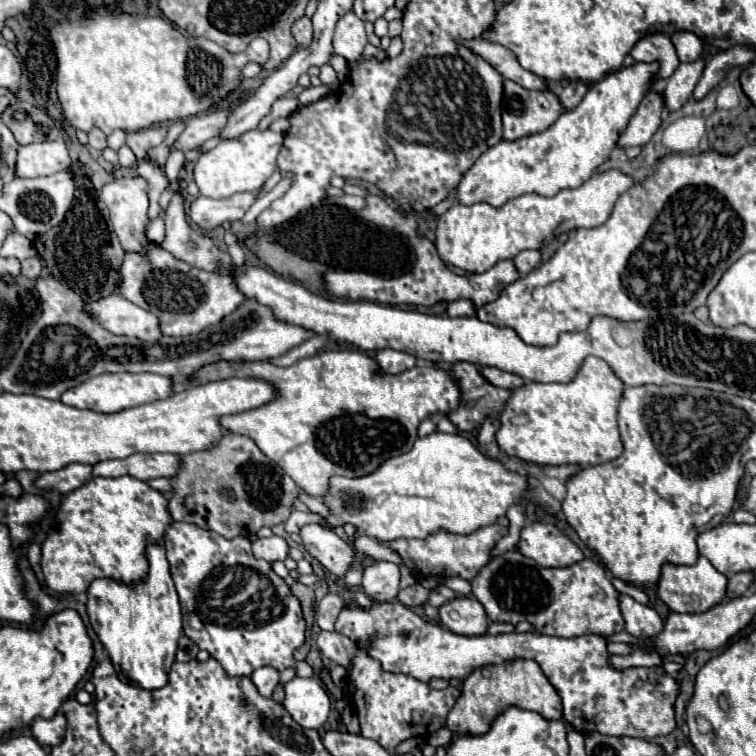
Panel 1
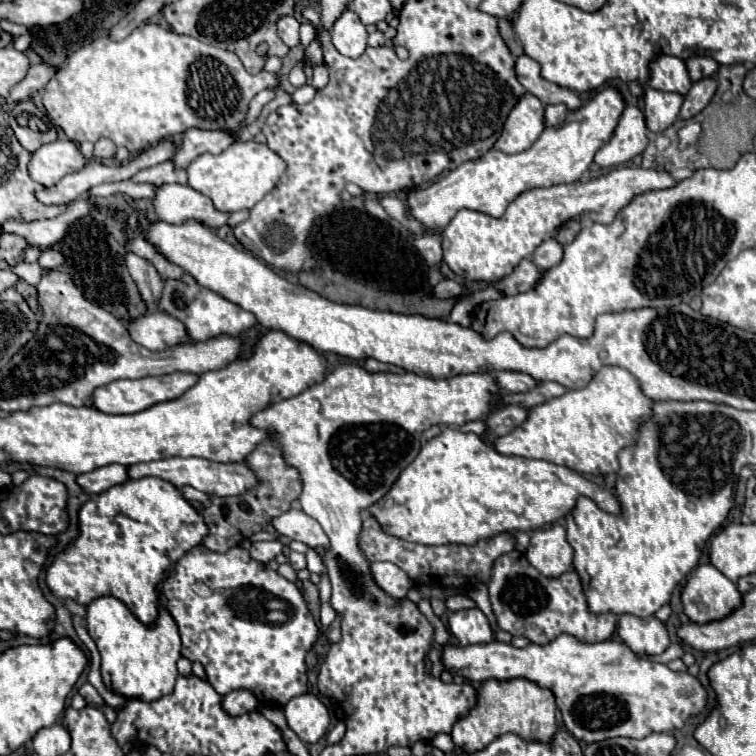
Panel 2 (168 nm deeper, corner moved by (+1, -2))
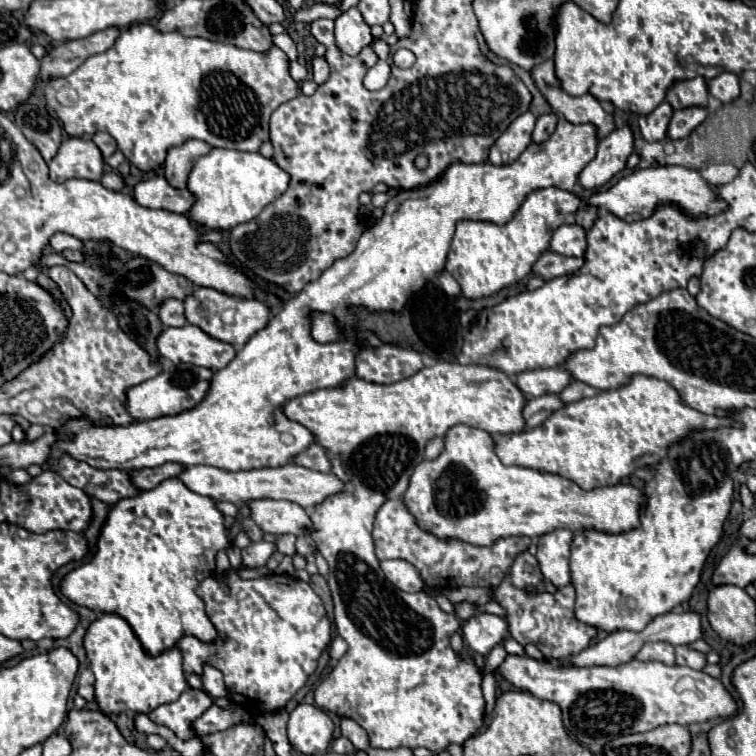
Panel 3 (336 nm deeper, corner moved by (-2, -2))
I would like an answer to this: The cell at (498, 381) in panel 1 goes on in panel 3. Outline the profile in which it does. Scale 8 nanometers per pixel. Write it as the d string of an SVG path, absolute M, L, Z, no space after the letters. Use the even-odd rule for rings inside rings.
M564 367L524 371L524 373L520 373L520 375L514 377L514 383L528 397L540 397L540 395L548 395L548 393L560 393L570 381L572 381L572 375Z

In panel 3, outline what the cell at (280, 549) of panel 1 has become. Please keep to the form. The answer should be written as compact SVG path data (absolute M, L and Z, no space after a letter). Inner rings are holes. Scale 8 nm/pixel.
M258 541L258 543L250 543L246 549L242 549L242 565L252 569L252 567L262 567L266 565L268 557L276 551L274 543L266 543L266 541Z

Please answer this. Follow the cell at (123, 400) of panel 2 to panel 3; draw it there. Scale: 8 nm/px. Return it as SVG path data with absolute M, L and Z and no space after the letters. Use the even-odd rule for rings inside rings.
M166 363L164 369L154 379L148 379L148 381L128 389L128 401L126 401L128 413L138 421L158 419L158 417L166 417L166 415L178 415L188 409L186 407L188 397L190 397L190 409L192 409L194 405L198 405L198 401L202 401L202 397L206 397L212 375L214 375L214 371L206 369L206 367L184 365L184 363L182 365Z

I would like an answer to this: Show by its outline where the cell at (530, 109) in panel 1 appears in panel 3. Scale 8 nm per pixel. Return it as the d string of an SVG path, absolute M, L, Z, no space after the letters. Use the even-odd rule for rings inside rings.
M528 111L514 119L510 127L498 137L498 141L490 147L488 161L492 165L510 165L514 163L520 153L530 145L530 133L534 131L536 117Z

